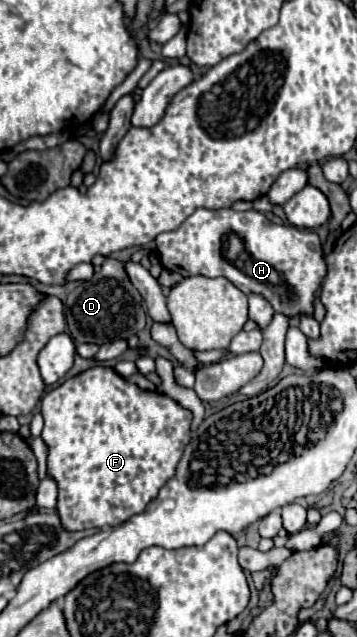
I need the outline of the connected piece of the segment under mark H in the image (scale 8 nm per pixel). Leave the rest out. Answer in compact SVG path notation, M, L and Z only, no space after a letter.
M195 209L179 229L157 235L155 243L165 269L181 277L225 277L247 295L263 295L275 311L289 317L297 313L313 315L313 293L327 273L317 233L291 225L275 225L253 209Z

